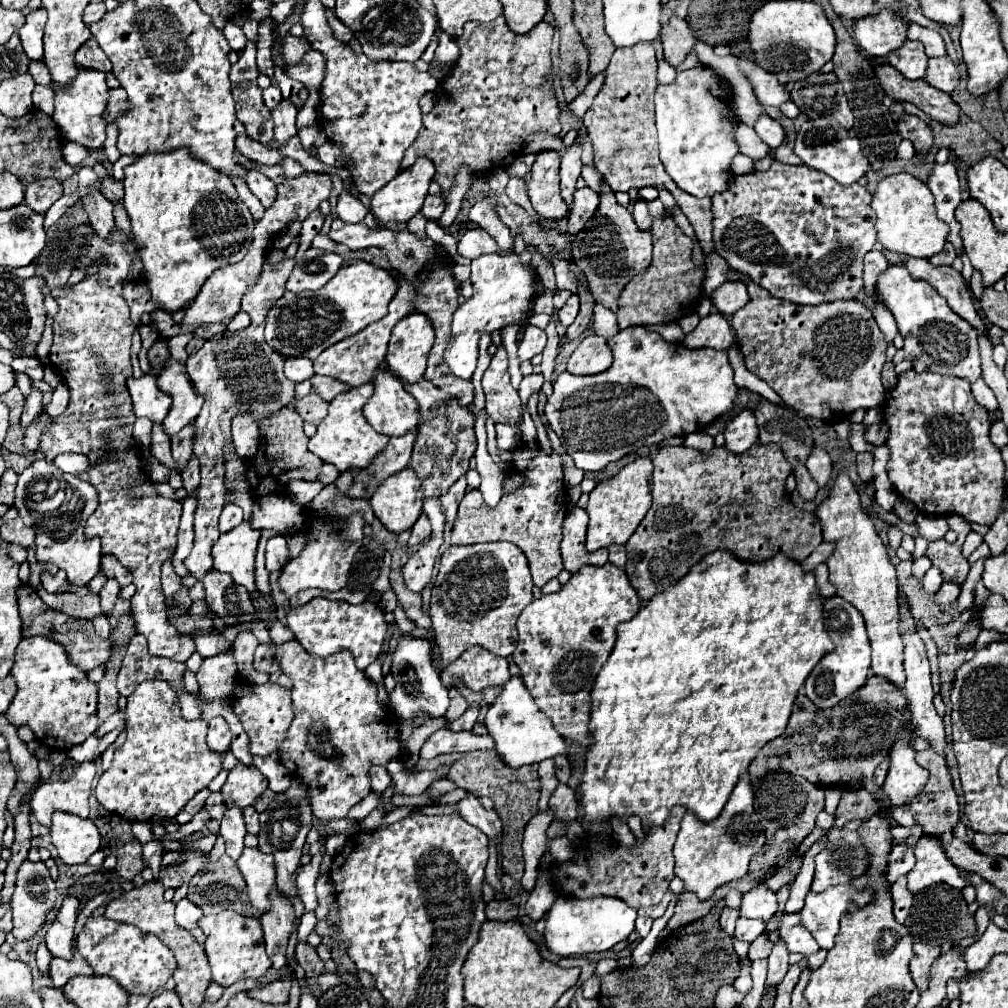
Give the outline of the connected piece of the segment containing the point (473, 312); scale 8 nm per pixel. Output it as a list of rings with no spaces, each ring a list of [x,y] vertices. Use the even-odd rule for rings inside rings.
[[[511,251],[509,255],[487,253],[471,261],[471,283],[473,283],[473,295],[465,299],[465,303],[459,305],[457,311],[453,313],[451,341],[447,343],[447,349],[445,349],[445,363],[451,375],[467,381],[475,371],[479,339],[483,335],[503,333],[507,325],[521,323],[529,315],[531,311],[529,303],[535,297],[537,271],[531,265],[521,263],[519,253],[515,251]]]

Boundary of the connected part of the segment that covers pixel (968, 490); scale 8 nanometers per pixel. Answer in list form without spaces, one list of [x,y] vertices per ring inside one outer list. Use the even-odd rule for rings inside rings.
[[[905,371],[899,375],[897,389],[889,391],[881,407],[883,421],[889,425],[887,445],[891,459],[887,473],[897,493],[915,503],[921,513],[949,515],[957,513],[979,525],[993,525],[1003,511],[1005,501],[1005,465],[999,449],[989,439],[989,413],[971,397],[969,383],[953,375]]]

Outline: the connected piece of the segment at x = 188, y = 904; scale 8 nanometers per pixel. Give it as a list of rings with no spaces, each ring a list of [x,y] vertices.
[[[183,897],[183,899],[177,903],[177,909],[175,909],[175,921],[177,921],[177,925],[183,927],[183,929],[187,929],[187,931],[191,931],[199,943],[205,941],[203,931],[197,927],[197,921],[201,919],[201,915],[203,915],[201,909],[199,909],[191,899]]]

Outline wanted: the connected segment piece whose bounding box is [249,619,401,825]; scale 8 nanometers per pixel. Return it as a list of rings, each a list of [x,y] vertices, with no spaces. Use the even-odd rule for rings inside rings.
[[[253,619],[249,623],[251,633],[257,637],[259,643],[271,647],[275,651],[275,661],[279,663],[281,671],[293,681],[291,693],[293,693],[293,709],[295,719],[291,723],[291,729],[287,733],[285,743],[279,747],[279,761],[287,767],[291,775],[299,775],[311,789],[311,807],[313,815],[319,819],[321,825],[331,823],[333,819],[341,819],[347,815],[347,811],[367,797],[371,793],[367,769],[369,765],[387,765],[389,759],[401,755],[401,743],[399,743],[399,725],[395,725],[391,711],[383,709],[377,703],[377,685],[365,677],[363,671],[355,667],[355,661],[349,651],[333,653],[331,657],[311,657],[297,639],[291,639],[287,643],[273,643],[269,637],[269,631],[263,621]]]

